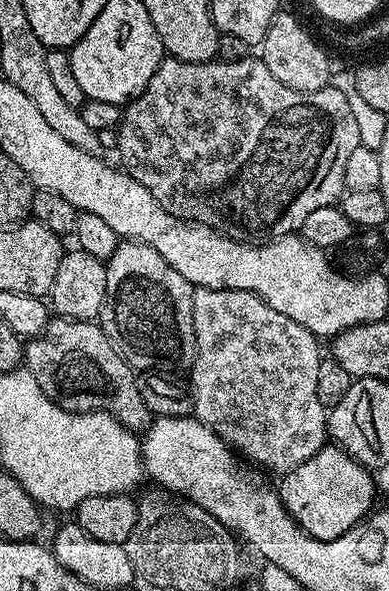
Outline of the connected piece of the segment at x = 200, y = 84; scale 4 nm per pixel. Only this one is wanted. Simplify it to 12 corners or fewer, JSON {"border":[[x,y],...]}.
{"border":[[166,56],[117,153],[233,241],[338,204],[343,90]]}

